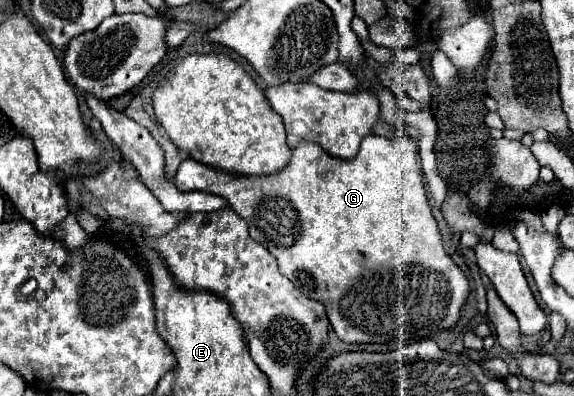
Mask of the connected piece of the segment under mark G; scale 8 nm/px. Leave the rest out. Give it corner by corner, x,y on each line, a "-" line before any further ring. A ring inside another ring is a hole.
368,134
362,138
360,144
360,152
356,154
356,158
352,160
344,160
344,158
336,158
330,156
328,152
324,152
318,144
314,142
300,142
294,150
292,150
292,158
290,162
274,172
274,174
264,174
264,176
240,176
240,174
228,174
228,172
220,172
212,166
204,166
202,162
196,162
192,158
184,160
180,164
180,170
174,176
174,182
178,186
178,190
204,190
210,194
218,194
222,198
228,200
230,208
236,210
238,216
242,216
250,228
252,228
252,238
256,242
260,242
262,246
266,246
270,250
270,254
278,260
278,268
284,276
288,276
292,280
294,286
298,286
298,290
302,288
302,294
306,294
308,298
314,298
318,302
322,302
326,306
326,314
328,320
336,332
336,336
342,342
348,344
364,344
364,342
380,342
380,344
400,344
400,342
416,342
422,340
426,334
434,332
434,330
442,330
442,328
452,328
458,318
460,318
460,310
468,298
470,286
468,280
464,276
464,272
454,264
454,260
448,256
448,252
444,250
440,232
438,232
438,224
432,216
428,198
426,198
426,190
424,190
424,182
422,182
422,172
418,166
418,152
416,152
416,140
410,136
400,136
400,138
384,138
384,136
376,136
376,134

